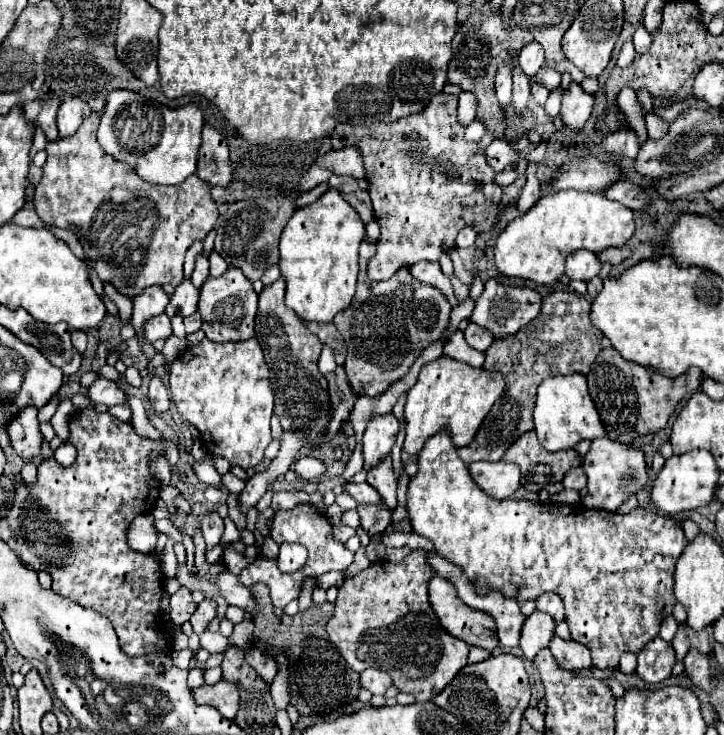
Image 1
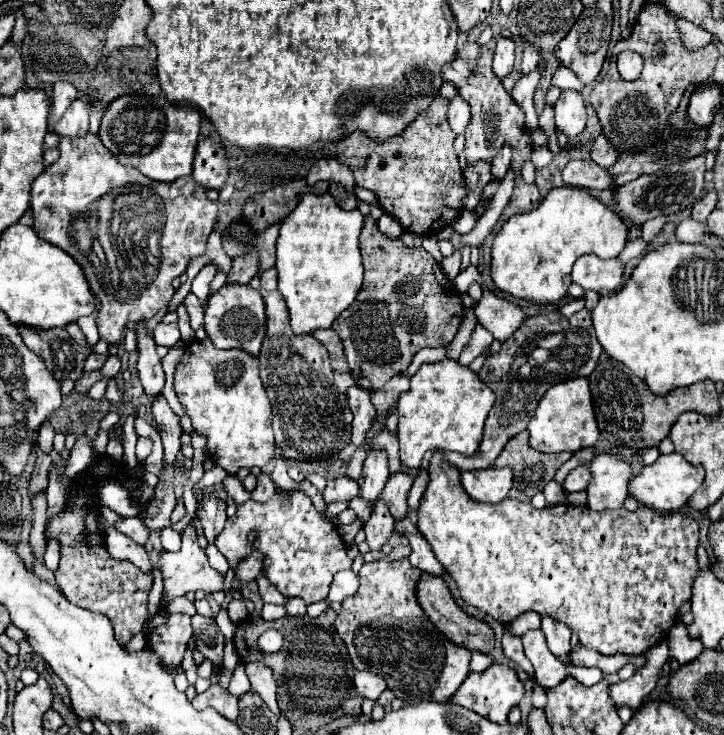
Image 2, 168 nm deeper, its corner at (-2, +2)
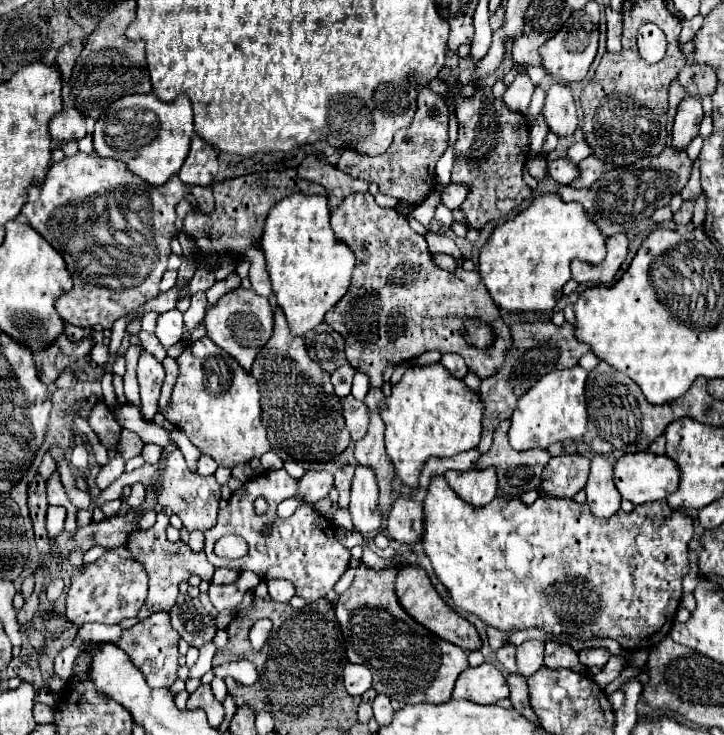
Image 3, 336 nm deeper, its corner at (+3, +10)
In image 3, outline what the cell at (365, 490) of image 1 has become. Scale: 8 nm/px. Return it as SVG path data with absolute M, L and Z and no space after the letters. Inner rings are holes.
M308 470L298 482L296 496L304 498L308 504L314 504L316 500L328 496L332 486L334 486L334 476L330 472L326 472L326 470Z

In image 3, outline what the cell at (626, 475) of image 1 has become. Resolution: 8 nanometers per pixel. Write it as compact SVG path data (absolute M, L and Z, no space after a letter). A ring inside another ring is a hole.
M596 454L590 460L590 478L586 482L586 494L588 494L588 506L590 510L600 516L608 518L620 508L620 492L614 486L614 460L610 456Z

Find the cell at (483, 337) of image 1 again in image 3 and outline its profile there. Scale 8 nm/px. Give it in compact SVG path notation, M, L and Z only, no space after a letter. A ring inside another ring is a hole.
M444 354L442 356L442 360L440 360L454 376L458 376L458 378L464 378L464 374L466 374L466 364L464 364L464 358L460 356L460 354Z

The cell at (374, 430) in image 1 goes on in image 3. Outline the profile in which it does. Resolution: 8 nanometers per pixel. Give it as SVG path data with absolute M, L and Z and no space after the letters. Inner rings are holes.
M362 464L356 466L348 510L352 516L352 524L360 534L374 532L382 526L382 514L376 508L376 500L378 500L378 486L374 468Z

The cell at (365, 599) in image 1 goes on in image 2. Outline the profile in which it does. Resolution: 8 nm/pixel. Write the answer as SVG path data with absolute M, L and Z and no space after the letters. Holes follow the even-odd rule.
M407 558L397 562L365 562L359 572L361 586L355 596L343 600L335 628L347 644L355 670L369 670L383 676L387 688L407 704L423 700L443 704L451 700L471 672L471 650L449 642L425 616L415 598L419 576L421 570L411 566Z

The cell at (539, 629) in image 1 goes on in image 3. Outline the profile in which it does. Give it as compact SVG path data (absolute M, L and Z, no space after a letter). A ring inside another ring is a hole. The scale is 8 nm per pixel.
M526 640L518 646L518 668L522 676L532 676L544 666L544 642L542 640Z

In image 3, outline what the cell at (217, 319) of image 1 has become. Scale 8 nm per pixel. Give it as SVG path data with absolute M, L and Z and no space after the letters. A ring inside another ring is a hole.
M236 288L222 296L216 304L208 306L204 316L204 326L208 332L208 338L212 338L222 350L226 350L232 358L236 358L242 368L250 368L254 362L254 356L260 352L262 344L270 338L272 332L272 306L268 298L258 296L254 290Z

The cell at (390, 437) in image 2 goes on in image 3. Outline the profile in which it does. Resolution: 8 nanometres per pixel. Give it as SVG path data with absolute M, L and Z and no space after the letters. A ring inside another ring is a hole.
M370 192L350 194L338 210L332 212L332 228L356 254L356 266L346 296L326 312L326 324L344 336L350 366L370 376L372 388L364 402L370 408L370 420L376 422L370 424L366 436L356 442L354 458L376 470L380 488L378 510L386 514L394 502L392 480L396 478L396 470L386 454L386 424L380 420L380 402L384 400L382 370L388 364L412 360L428 350L440 350L442 354L462 354L468 368L480 378L486 378L494 374L498 364L502 364L502 356L506 356L506 348L510 348L510 330L484 284L470 288L454 274L436 266L424 236L416 234L406 218L394 208L380 208ZM474 318L492 326L492 342L486 348L472 346L466 340L466 322Z

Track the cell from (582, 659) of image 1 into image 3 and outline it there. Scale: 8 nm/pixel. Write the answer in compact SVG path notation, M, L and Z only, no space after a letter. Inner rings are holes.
M588 648L588 650L582 650L580 652L580 660L582 664L586 664L588 668L602 668L610 658L610 652L606 648Z

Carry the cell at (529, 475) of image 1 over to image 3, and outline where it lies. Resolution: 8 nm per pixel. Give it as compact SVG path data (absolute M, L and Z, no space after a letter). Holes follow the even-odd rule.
M502 420L502 424L498 424L498 428L494 432L492 448L478 458L476 468L482 470L482 468L488 468L488 466L494 466L498 470L498 486L500 486L502 494L506 494L510 498L520 498L524 492L540 488L542 468L548 464L548 460L552 456L550 456L548 450L542 450L542 448L534 448L534 450L526 450L526 452L518 452L518 450L510 448L508 430L510 430L510 420Z

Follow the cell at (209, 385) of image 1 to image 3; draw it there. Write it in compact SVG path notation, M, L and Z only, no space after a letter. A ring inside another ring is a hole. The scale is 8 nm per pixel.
M208 336L188 344L184 352L176 358L178 362L178 380L172 392L172 402L166 412L166 418L178 426L180 430L186 432L190 442L200 448L202 454L208 454L210 458L216 460L218 466L232 468L240 462L250 462L254 456L262 456L268 452L272 446L268 442L266 428L260 422L260 392L258 392L258 382L256 378L244 370L228 352L218 348Z

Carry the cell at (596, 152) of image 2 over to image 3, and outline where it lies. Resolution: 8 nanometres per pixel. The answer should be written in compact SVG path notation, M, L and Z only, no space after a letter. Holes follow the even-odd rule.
M582 140L582 142L576 142L574 146L570 146L570 150L568 150L568 158L572 160L572 162L580 162L580 160L584 160L584 158L588 158L592 154L592 148L590 148L590 144L586 144L586 140Z

